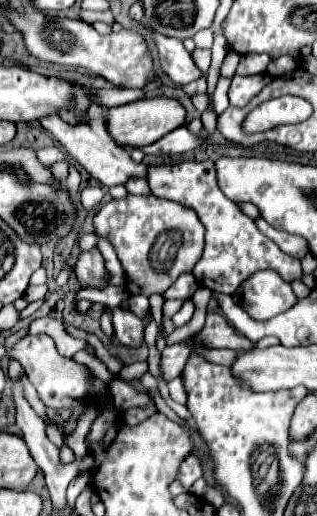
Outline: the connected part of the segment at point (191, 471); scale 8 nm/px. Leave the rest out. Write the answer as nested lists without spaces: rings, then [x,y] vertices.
[[[190,455],[184,461],[182,461],[182,467],[180,467],[180,473],[178,473],[178,481],[184,485],[186,492],[189,492],[192,483],[196,479],[202,477],[202,465],[198,457]]]

